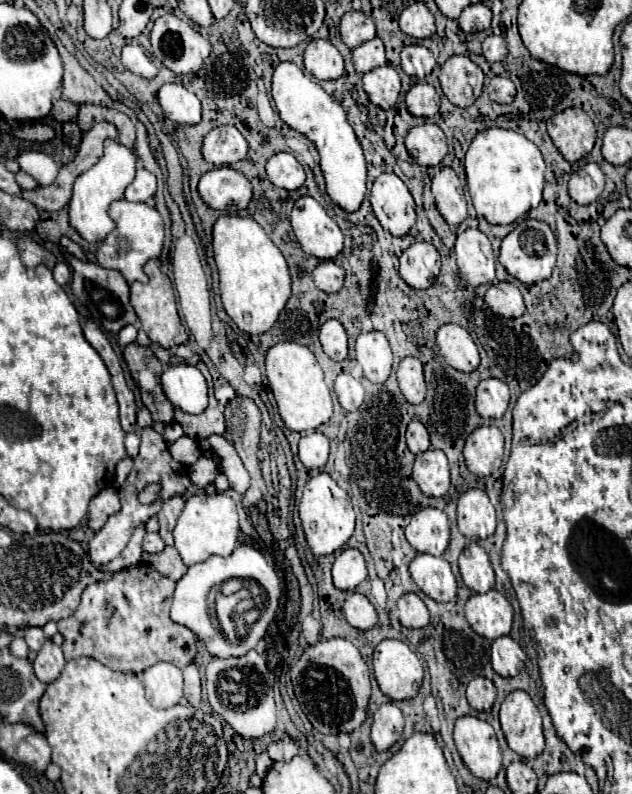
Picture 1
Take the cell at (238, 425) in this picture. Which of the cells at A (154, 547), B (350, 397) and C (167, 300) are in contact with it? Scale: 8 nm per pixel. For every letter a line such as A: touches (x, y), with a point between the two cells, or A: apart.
A: apart
B: apart
C: apart

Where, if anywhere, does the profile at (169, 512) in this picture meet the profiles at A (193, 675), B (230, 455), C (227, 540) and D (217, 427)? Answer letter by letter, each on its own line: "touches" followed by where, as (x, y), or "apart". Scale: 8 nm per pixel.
A: apart
B: apart
C: touches (177, 520)
D: apart

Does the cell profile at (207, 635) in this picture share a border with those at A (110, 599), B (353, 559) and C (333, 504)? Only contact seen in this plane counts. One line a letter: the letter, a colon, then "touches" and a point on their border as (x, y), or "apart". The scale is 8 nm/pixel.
A: touches (176, 621)
B: apart
C: apart

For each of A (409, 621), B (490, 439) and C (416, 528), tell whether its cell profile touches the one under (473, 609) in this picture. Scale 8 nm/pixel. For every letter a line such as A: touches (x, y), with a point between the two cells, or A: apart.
A: apart
B: apart
C: apart

